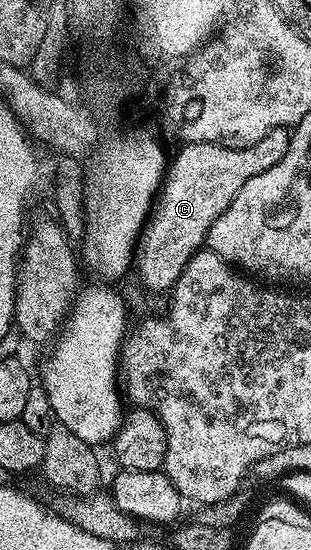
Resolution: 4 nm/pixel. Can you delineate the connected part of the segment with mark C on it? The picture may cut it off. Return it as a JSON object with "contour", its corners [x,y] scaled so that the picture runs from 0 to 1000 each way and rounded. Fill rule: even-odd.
{"contour":[[[932,233],[862,236],[862,244],[849,244],[836,258],[781,269],[727,269],[720,264],[669,258],[598,258],[585,262],[588,269],[563,284],[556,278],[534,324],[521,331],[505,365],[489,380],[489,391],[437,453],[437,495],[444,487],[444,502],[476,529],[543,533],[559,515],[579,505],[579,498],[592,498],[592,484],[605,484],[605,476],[659,445],[662,427],[682,404],[695,404],[695,396],[707,396],[707,389],[720,389],[720,382],[746,375],[746,360],[759,360],[759,353],[785,345],[785,331],[797,331],[797,324],[823,324],[823,316],[849,316],[849,309],[875,309],[875,302],[887,302],[887,295],[900,295],[900,287],[926,280],[932,242]]]}

